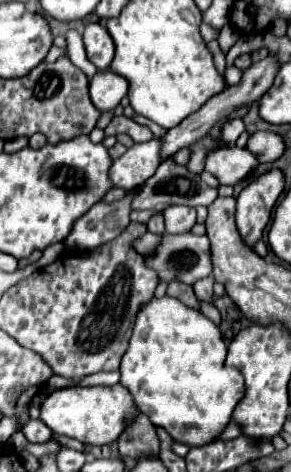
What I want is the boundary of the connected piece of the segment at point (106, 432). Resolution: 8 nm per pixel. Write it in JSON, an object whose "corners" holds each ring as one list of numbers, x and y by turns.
{"corners":[[77,386,51,392,41,404,41,420,55,432,77,438,87,446,103,446,115,442,121,432,137,418,139,408,133,404,129,390,115,386]]}

